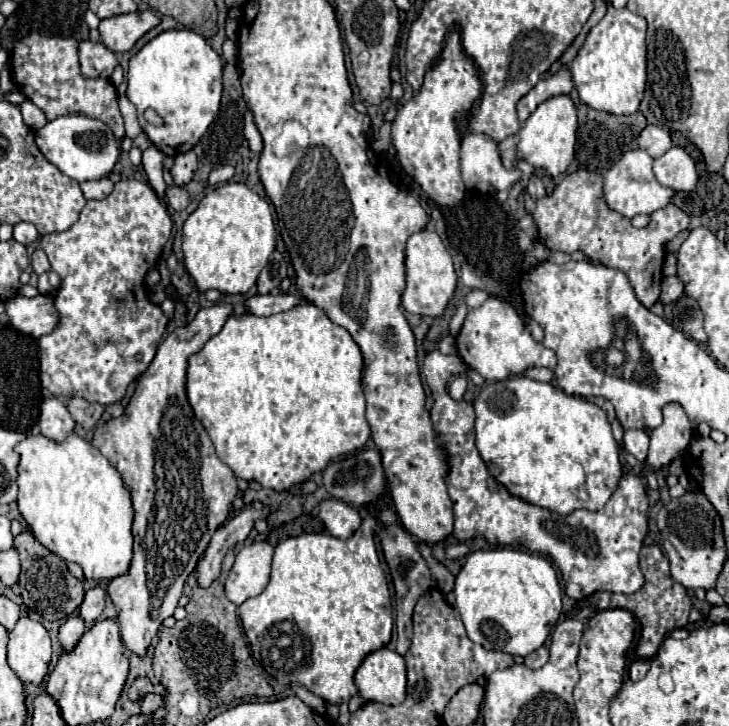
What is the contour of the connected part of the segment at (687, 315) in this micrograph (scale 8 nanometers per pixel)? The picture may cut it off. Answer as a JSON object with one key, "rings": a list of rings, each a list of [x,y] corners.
{"rings":[[[687,295],[673,303],[673,325],[695,341],[707,341],[707,333],[703,329],[703,313],[697,307],[697,301]]]}

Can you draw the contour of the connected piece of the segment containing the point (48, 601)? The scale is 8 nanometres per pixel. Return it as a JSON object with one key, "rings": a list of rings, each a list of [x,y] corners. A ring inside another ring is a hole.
{"rings":[[[23,531],[21,535],[15,537],[15,549],[21,555],[19,587],[21,587],[23,603],[47,621],[61,621],[61,619],[69,617],[83,601],[83,595],[85,595],[83,583],[69,573],[69,569],[61,557],[57,557],[47,547],[37,543],[29,531]]]}

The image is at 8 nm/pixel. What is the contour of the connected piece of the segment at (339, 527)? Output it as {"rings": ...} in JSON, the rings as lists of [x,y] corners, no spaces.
{"rings":[[[339,499],[321,501],[319,503],[319,519],[325,523],[327,531],[339,539],[351,537],[361,525],[359,511],[353,505],[339,501]]]}

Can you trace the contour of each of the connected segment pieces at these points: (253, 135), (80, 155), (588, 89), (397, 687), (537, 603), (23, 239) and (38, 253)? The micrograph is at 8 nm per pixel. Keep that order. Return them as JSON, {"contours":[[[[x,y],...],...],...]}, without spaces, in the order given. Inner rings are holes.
{"contours":[[[[247,109],[245,111],[245,137],[249,141],[249,147],[251,151],[261,151],[263,149],[263,139],[261,139],[261,133],[255,125],[255,119],[253,119],[253,113]]],[[[71,113],[49,121],[43,129],[35,133],[35,139],[45,159],[77,183],[109,177],[115,163],[119,161],[119,139],[113,135],[107,123],[93,119],[85,113]]],[[[607,6],[605,17],[591,29],[583,49],[571,63],[573,81],[585,105],[613,115],[633,115],[639,109],[647,83],[645,31],[647,23],[643,17],[629,9]]],[[[387,647],[369,653],[355,673],[359,695],[383,705],[403,703],[405,683],[405,659]]],[[[481,549],[471,553],[455,579],[453,593],[469,639],[483,645],[485,649],[503,651],[513,657],[525,657],[537,651],[549,637],[562,611],[562,588],[559,587],[559,579],[551,563],[543,557],[513,549]]],[[[17,223],[15,231],[13,231],[13,239],[17,243],[29,245],[29,243],[33,243],[33,241],[39,239],[39,233],[37,233],[37,229],[35,229],[33,223]]],[[[35,249],[35,251],[33,251],[33,255],[31,255],[31,267],[33,267],[33,271],[35,271],[37,275],[51,271],[51,265],[49,265],[49,261],[47,261],[47,255],[45,255],[41,249]]]]}

